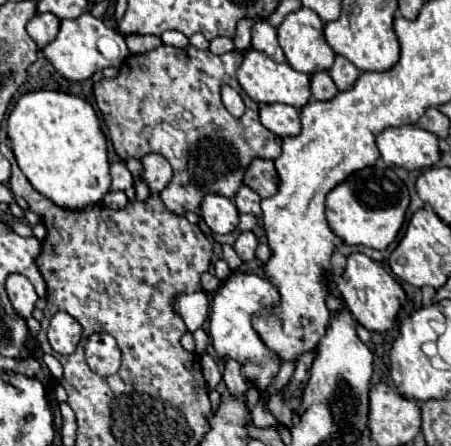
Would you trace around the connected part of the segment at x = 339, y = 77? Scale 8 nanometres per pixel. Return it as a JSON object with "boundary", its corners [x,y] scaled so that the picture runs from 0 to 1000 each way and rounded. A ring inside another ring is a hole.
{"boundary":[[[745,126],[741,143],[732,152],[732,170],[754,202],[772,202],[798,170],[798,157],[785,143],[776,143],[776,135],[767,135],[763,126]]]}

